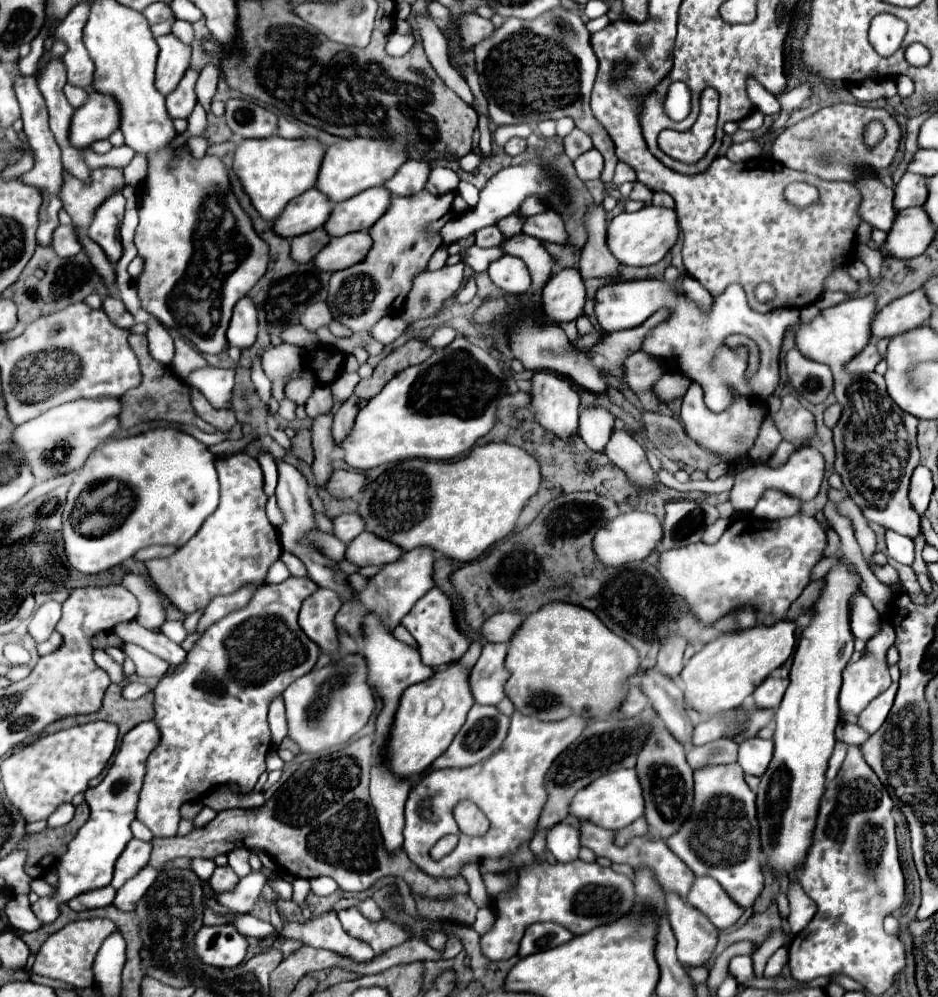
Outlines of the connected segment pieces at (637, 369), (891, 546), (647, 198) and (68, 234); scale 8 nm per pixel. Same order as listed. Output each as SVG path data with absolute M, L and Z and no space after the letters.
M637 351L625 361L625 373L627 373L627 383L631 391L639 397L643 403L645 411L659 413L661 403L659 397L655 395L653 387L655 381L667 371L665 365L659 357L649 355L645 351Z
M887 531L885 535L887 539L887 555L893 557L895 561L903 563L903 565L911 565L913 563L913 541L895 533L895 531Z
M639 181L635 183L635 189L631 191L631 199L637 199L637 201L645 201L645 205L649 207L651 205L651 195L653 195L653 191L651 189L647 189L645 185L641 185Z
M59 225L53 231L53 241L51 241L51 249L59 255L59 257L73 257L75 253L81 253L83 247L79 245L79 241L75 241L75 229L73 225Z

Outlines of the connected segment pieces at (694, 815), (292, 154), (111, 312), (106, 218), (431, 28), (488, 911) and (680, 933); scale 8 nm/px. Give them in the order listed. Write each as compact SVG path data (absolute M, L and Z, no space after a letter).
M737 763L703 765L693 771L693 779L695 799L691 815L665 843L695 875L713 877L733 901L751 907L765 883L761 871L765 855L759 839L755 793L745 783L743 769Z
M247 139L241 141L233 155L233 171L241 181L243 191L251 199L251 205L265 221L273 221L281 215L287 201L305 193L315 185L319 165L323 159L323 147L317 139Z
M105 297L103 299L103 311L107 313L107 317L111 317L111 323L117 327L131 327L135 323L135 319L131 317L131 313L125 309L121 299L113 299L113 297Z
M121 193L109 197L95 213L95 219L87 231L87 235L101 245L107 259L111 263L117 263L123 255L121 237L119 237L119 223L123 219L125 199Z
M417 15L417 31L423 39L423 47L425 53L431 61L431 65L435 67L435 71L443 77L443 81L471 107L475 107L475 98L469 85L465 81L459 79L459 75L451 69L449 61L447 61L447 39L441 33L441 29L435 25L435 21L429 15Z
M490 906L484 907L479 909L472 927L479 935L483 935L483 933L486 933L491 928L493 921L495 921L493 908Z
M677 893L665 895L669 923L677 937L677 957L683 965L705 965L717 943L719 931L711 921Z

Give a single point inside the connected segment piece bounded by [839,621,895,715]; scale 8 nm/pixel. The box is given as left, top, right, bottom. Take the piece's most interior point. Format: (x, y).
(863, 680)

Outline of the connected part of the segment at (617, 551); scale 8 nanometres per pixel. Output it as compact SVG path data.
M627 511L627 513L621 513L619 517L615 517L613 521L609 521L605 527L601 527L595 533L593 553L601 565L617 567L617 565L645 559L659 545L659 537L663 537L663 529L655 515L641 513L641 511Z

